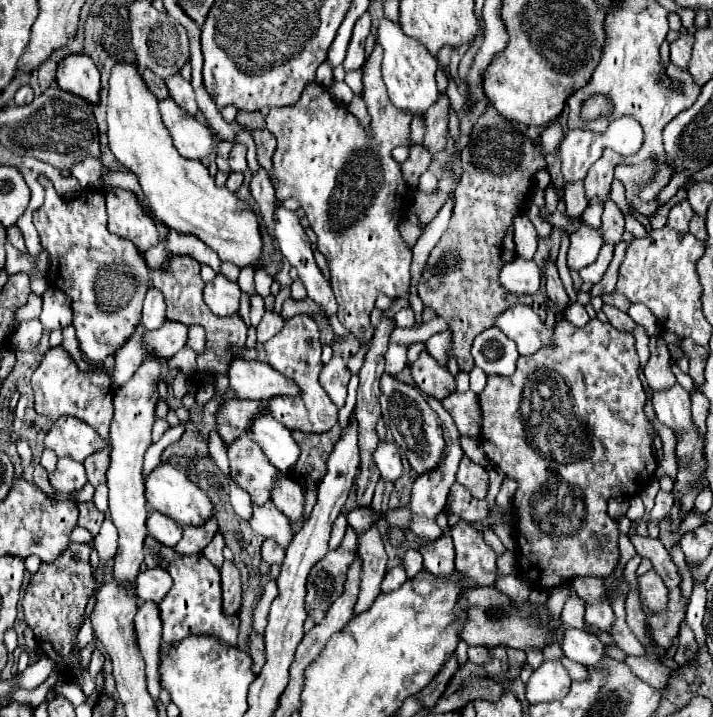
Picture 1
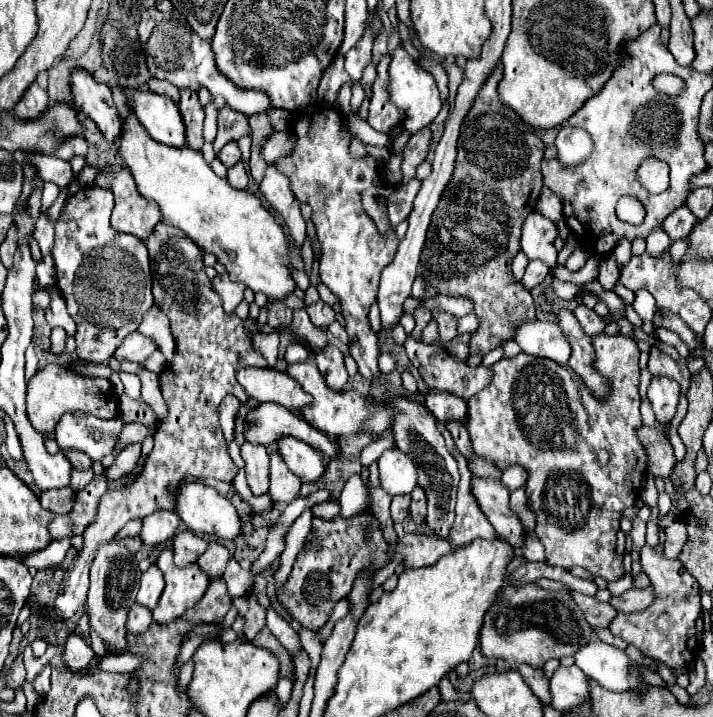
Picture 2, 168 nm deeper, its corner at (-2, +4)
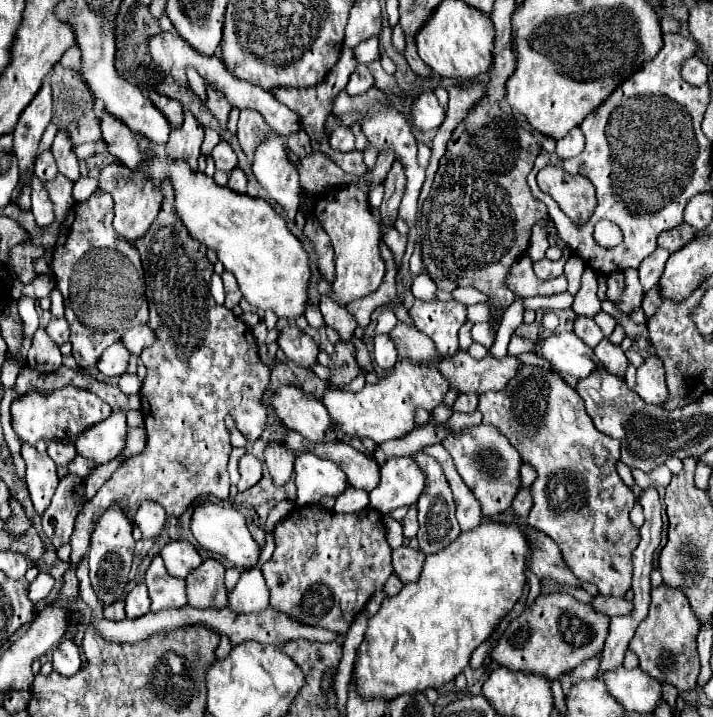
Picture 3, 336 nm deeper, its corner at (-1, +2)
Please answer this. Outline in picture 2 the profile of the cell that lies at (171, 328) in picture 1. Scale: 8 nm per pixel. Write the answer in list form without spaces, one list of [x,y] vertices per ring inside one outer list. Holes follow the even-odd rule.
[[[138,331],[128,335],[128,339],[124,339],[124,343],[116,349],[116,359],[122,361],[122,359],[128,359],[128,361],[146,361],[154,351],[160,351],[160,347],[154,343],[154,339],[146,337],[146,335],[140,335]]]

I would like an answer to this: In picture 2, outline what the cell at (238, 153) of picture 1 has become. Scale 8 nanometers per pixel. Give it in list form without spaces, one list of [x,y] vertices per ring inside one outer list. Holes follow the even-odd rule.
[[[232,141],[232,143],[228,143],[228,145],[224,145],[224,149],[220,151],[220,161],[226,165],[226,167],[234,167],[240,159],[242,159],[242,153],[240,153],[240,147],[238,147],[238,143],[236,141]]]

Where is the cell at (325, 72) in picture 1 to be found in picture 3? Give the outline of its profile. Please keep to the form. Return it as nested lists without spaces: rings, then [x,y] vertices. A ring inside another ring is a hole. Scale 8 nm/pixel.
[[[377,87],[371,89],[371,93],[363,93],[363,97],[347,97],[347,93],[343,91],[343,93],[339,93],[339,101],[335,101],[333,113],[347,111],[349,107],[359,107],[359,105],[365,107],[363,133],[365,133],[369,145],[375,147],[379,153],[391,151],[391,153],[395,155],[395,159],[401,161],[401,165],[403,165],[403,171],[405,171],[405,177],[407,177],[407,185],[405,185],[405,193],[403,193],[403,199],[401,199],[398,214],[407,223],[409,228],[414,228],[417,225],[417,204],[421,185],[423,185],[423,181],[425,181],[425,169],[417,163],[417,141],[415,141],[415,135],[413,135],[413,131],[411,131],[411,125],[407,123],[407,119],[405,119],[401,113],[395,113],[393,109],[379,107],[379,105],[377,105],[377,99],[379,99],[381,95],[383,95],[383,93],[381,93]]]

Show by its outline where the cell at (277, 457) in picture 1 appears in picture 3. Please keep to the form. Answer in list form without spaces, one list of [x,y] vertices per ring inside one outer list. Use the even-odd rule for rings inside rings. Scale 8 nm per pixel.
[[[301,453],[295,459],[297,475],[297,507],[319,503],[321,497],[339,497],[349,481],[339,465],[319,459],[313,453]]]

